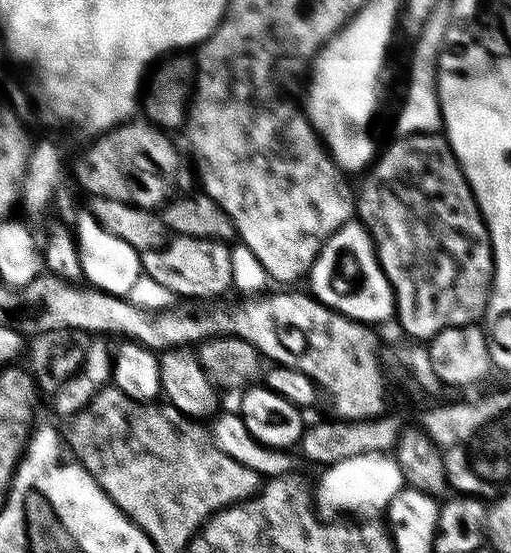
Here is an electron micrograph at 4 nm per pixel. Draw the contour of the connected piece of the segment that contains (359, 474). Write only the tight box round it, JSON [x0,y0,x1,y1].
[315,453,405,517]

